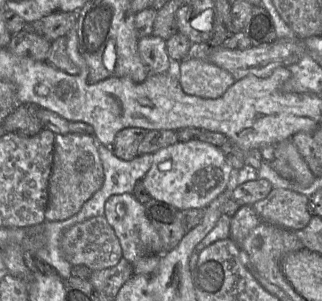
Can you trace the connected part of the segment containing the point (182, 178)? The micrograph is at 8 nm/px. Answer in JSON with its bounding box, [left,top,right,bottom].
[142,139,232,210]

